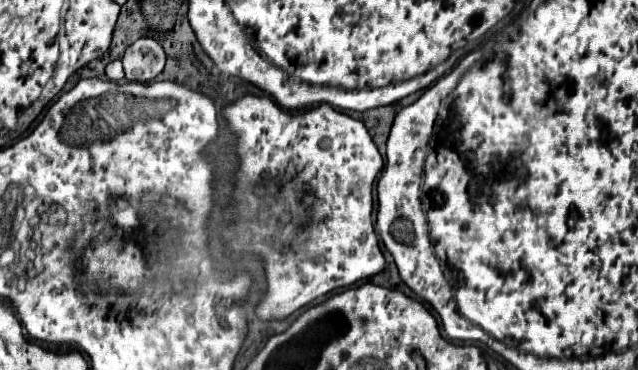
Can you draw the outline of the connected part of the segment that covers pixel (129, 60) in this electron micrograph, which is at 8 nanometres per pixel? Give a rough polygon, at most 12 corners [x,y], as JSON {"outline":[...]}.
{"outline":[[139,38],[123,54],[125,78],[149,82],[165,68],[163,46]]}

